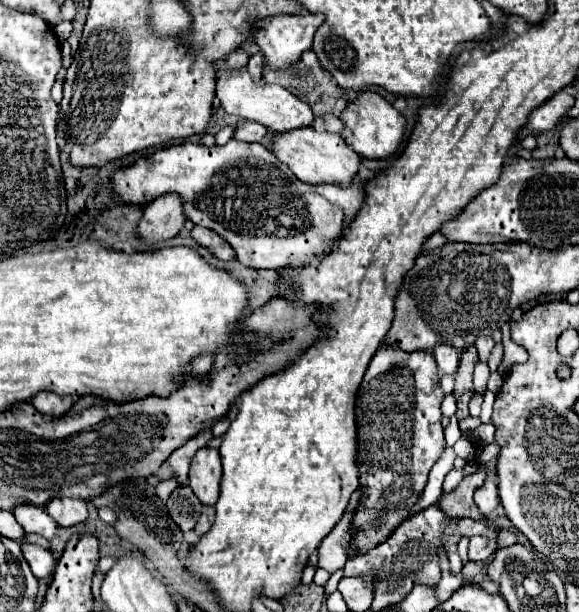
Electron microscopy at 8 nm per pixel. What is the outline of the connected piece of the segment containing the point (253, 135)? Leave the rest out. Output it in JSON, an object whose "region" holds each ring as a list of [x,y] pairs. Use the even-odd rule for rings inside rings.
{"region":[[[245,121],[237,125],[237,131],[235,131],[235,139],[239,141],[261,141],[265,135],[267,135],[267,127],[255,121]]]}

